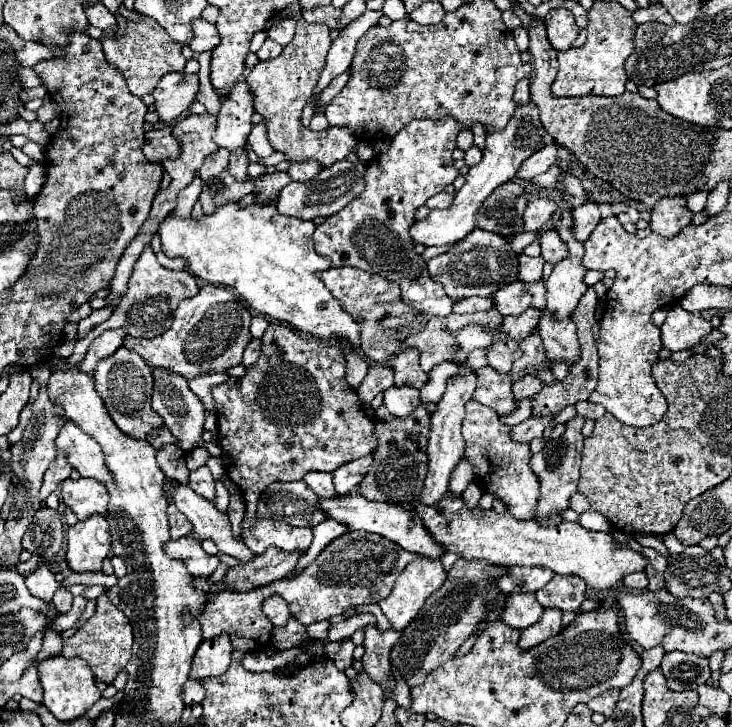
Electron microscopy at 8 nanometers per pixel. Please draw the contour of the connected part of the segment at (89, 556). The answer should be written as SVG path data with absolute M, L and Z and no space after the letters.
M93 515L67 531L67 565L75 573L101 573L103 559L111 551L111 533L105 517Z

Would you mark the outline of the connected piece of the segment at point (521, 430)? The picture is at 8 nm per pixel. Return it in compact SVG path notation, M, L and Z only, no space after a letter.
M529 417L527 421L523 421L523 423L519 423L519 425L513 427L511 439L519 439L519 443L529 443L531 439L541 437L543 429L551 423L551 419L553 417L545 417L545 419L533 419L533 417Z

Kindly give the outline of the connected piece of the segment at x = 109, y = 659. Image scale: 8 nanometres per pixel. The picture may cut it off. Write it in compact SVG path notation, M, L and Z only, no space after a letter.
M105 593L97 597L95 615L71 637L63 643L63 657L81 657L89 663L95 677L105 681L107 685L113 683L115 675L129 663L131 659L131 645L133 645L133 629L129 619L117 609Z

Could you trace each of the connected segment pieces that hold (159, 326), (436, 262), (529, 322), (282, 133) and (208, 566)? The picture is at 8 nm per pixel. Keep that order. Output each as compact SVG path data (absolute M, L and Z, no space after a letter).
M145 247L145 251L141 253L141 257L135 263L135 269L133 269L131 281L129 281L129 287L127 287L125 295L121 297L121 301L117 303L113 315L105 323L95 325L85 337L81 337L77 341L71 359L75 363L81 363L81 359L85 357L87 347L91 345L91 341L97 339L105 329L125 327L129 331L129 335L133 335L133 337L145 337L145 339L153 339L153 337L165 333L171 327L171 323L173 323L173 315L175 315L179 303L183 299L195 297L197 291L199 291L197 279L189 271L169 271L169 269L165 269L157 261L153 249L151 247Z
M473 231L465 239L457 241L447 253L427 263L431 279L443 285L445 293L453 299L465 299L473 295L491 297L501 285L517 281L517 253L511 249L507 239L491 235L489 231Z
M531 307L529 311L525 311L519 317L505 317L503 319L503 331L509 333L509 337L513 337L517 341L517 339L529 335L529 331L533 331L539 325L541 315L543 315L541 311Z
M299 19L295 37L283 47L283 53L275 59L259 61L247 75L247 83L257 95L255 111L261 113L267 123L267 139L275 151L284 153L287 161L317 159L323 167L329 167L335 161L345 159L353 147L357 147L357 139L347 127L327 127L325 131L317 133L301 125L301 111L313 95L313 89L325 67L329 45L331 37L327 25L311 25L305 19Z
M181 537L177 541L169 541L165 545L165 551L169 557L181 559L185 561L185 565L189 567L189 573L195 577L211 577L215 573L215 569L219 567L219 559L217 555L207 555L201 547L201 541L195 537Z

